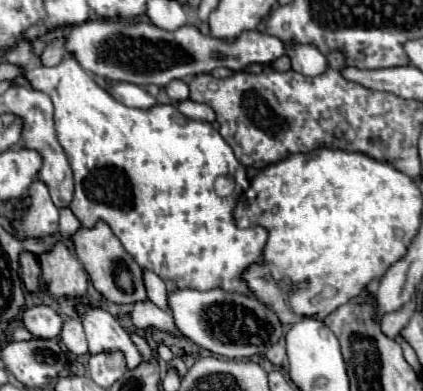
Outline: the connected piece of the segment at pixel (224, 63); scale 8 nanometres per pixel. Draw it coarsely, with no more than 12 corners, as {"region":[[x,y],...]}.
{"region":[[90,19],[66,51],[108,81],[166,87],[218,67],[290,55],[320,75],[312,45],[244,31],[234,41],[184,25]]}

